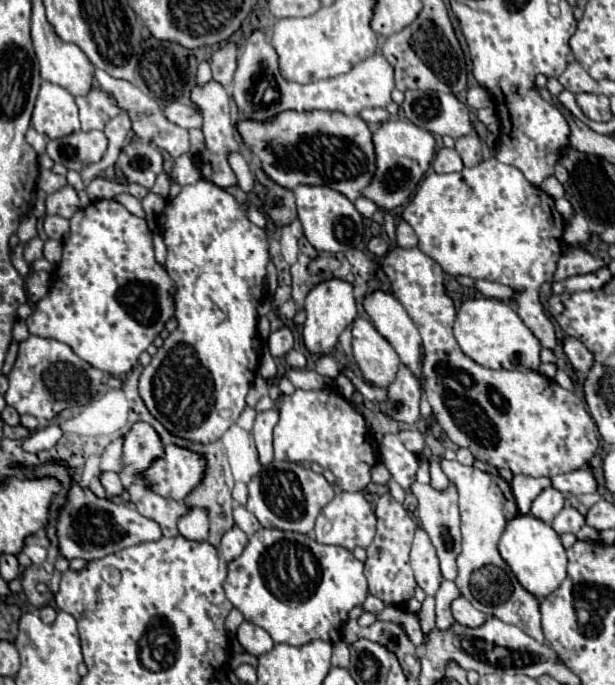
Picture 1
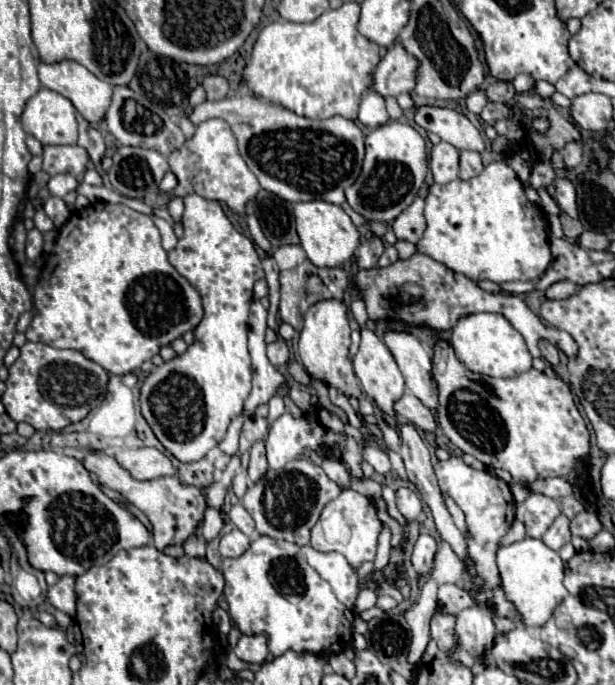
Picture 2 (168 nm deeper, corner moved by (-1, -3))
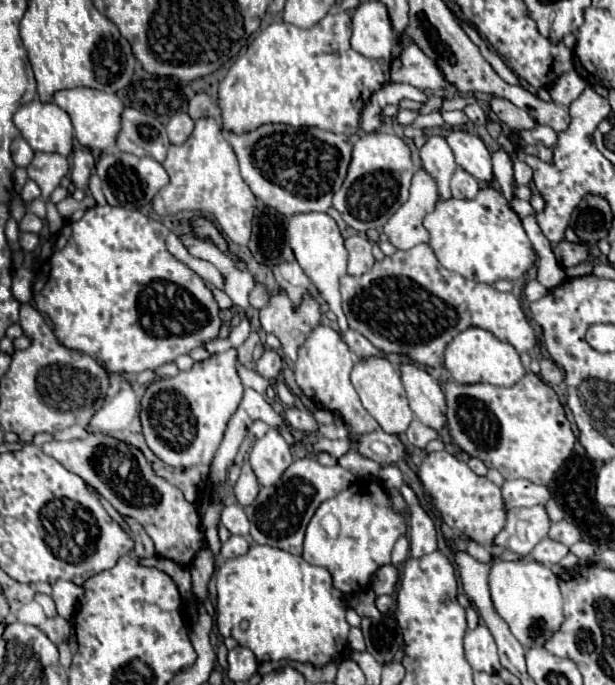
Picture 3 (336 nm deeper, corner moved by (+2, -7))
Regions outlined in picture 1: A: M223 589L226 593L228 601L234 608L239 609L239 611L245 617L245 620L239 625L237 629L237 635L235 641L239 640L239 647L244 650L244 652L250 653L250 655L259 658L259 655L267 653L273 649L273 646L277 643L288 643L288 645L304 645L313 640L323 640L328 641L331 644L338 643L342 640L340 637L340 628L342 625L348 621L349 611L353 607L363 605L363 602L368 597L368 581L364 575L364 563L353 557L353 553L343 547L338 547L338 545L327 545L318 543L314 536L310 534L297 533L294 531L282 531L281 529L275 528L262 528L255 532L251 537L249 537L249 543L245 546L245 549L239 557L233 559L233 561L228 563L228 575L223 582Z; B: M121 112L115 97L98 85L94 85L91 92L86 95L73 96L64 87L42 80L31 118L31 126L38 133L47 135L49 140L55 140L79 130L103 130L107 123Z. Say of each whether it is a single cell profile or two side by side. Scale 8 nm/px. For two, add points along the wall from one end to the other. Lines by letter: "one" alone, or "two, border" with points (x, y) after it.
A: two, border (244, 621), (249, 620), (258, 624), (275, 643)
B: two, border (74, 96), (73, 98), (78, 108), (80, 129)

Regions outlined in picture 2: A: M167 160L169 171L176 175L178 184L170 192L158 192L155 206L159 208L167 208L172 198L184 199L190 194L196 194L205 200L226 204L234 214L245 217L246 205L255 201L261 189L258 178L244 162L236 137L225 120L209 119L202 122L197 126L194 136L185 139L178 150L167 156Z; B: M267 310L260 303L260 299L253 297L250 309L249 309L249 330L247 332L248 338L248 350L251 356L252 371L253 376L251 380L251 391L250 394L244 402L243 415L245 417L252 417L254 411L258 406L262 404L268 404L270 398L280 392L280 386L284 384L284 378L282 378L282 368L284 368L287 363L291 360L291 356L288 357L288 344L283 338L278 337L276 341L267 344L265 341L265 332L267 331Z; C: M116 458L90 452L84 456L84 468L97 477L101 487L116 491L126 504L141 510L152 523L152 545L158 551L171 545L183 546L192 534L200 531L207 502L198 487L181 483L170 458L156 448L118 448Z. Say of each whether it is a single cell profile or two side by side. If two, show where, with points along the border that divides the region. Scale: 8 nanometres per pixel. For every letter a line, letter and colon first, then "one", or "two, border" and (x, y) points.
A: one
B: two, border (267, 344), (267, 359), (274, 366), (280, 368)
C: two, border (116, 458), (123, 467), (138, 479), (175, 475)

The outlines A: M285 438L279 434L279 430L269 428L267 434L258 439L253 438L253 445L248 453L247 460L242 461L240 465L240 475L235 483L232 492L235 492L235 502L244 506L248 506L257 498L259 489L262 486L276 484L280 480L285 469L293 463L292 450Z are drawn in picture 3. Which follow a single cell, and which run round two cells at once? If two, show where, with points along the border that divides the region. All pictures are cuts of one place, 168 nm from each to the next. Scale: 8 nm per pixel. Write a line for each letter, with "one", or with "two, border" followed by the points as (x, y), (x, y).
A: two, border (247, 459), (253, 473), (260, 486)

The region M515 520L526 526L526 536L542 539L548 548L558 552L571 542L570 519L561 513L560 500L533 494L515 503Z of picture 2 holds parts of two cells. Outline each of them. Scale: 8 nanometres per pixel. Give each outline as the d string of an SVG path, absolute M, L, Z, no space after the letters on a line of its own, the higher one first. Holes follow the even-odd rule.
M530 493L522 502L515 503L515 520L526 526L527 537L542 539L560 513L560 500L543 494Z
M560 513L548 531L543 534L542 540L544 544L548 545L548 548L558 552L562 546L571 542L572 537L570 519L564 513Z

